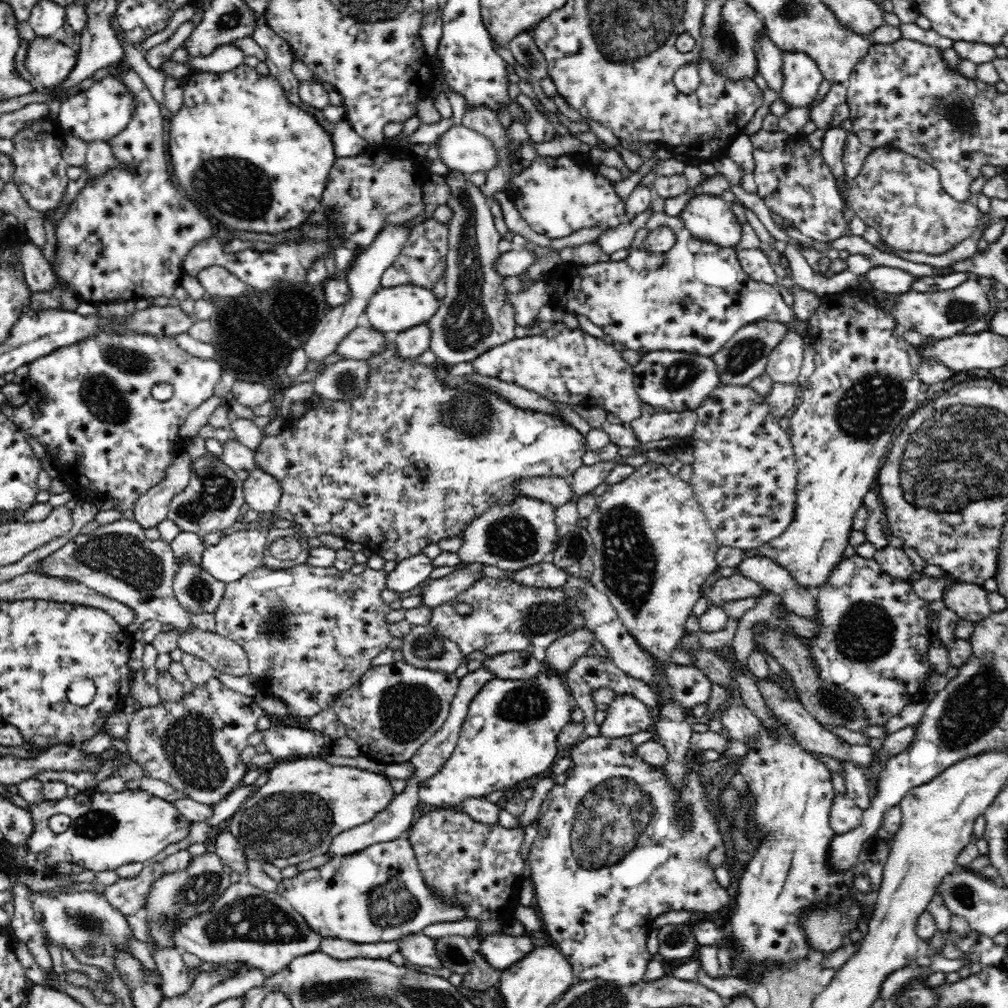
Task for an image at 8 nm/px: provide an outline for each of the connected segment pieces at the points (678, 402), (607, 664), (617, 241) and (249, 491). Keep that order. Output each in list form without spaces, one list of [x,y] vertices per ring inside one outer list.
[[[674,350],[652,351],[643,355],[640,362],[633,366],[633,373],[635,390],[641,400],[670,412],[696,411],[706,397],[722,384],[711,356]]]
[[[596,654],[590,656],[584,655],[577,658],[576,664],[568,670],[564,682],[569,688],[568,691],[572,693],[575,706],[583,710],[583,723],[585,724],[584,737],[599,735],[599,725],[594,721],[594,712],[596,712],[597,708],[594,706],[594,701],[592,701],[592,692],[596,688],[610,688],[617,695],[633,695],[638,701],[655,711],[658,709],[658,706],[661,706],[661,696],[659,696],[658,691],[646,685],[644,682],[639,682],[636,678],[631,678],[623,673],[620,668],[614,665],[614,662],[608,656]]]
[[[648,208],[636,215],[628,225],[622,225],[615,229],[608,229],[600,233],[596,242],[600,245],[604,258],[606,259],[611,254],[614,254],[614,252],[618,252],[618,250],[628,249],[632,246],[636,232],[641,227],[647,225],[652,214],[653,212]]]
[[[262,469],[248,471],[248,476],[242,480],[242,490],[245,505],[256,512],[271,514],[280,500],[280,485],[278,481]]]

